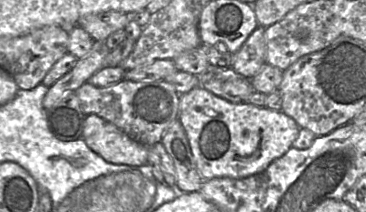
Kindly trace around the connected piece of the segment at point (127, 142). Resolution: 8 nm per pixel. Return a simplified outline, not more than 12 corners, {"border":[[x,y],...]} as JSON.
{"border":[[98,115],[81,138],[108,163],[142,166],[148,147]]}

